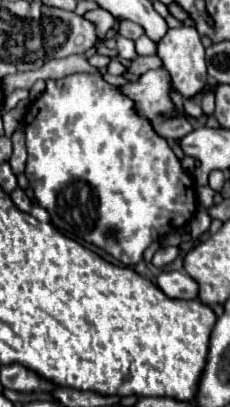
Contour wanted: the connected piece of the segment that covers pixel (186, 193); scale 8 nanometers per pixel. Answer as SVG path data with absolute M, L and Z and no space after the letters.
M99 71L49 79L43 95L29 105L23 133L29 153L25 175L39 205L49 211L51 223L67 237L107 251L123 265L135 265L153 241L183 227L195 215L193 177L183 169L169 141L135 111L135 103L123 95L121 87L107 83Z

